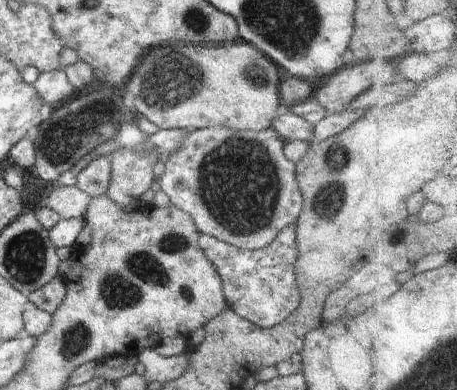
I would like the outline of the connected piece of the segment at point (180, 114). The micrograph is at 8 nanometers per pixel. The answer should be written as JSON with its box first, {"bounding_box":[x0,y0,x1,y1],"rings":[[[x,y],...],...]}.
{"bounding_box":[124,39,280,131],"rings":[[[238,39],[223,47],[168,44],[150,51],[124,86],[127,102],[160,130],[184,131],[224,126],[260,131],[278,117],[280,77],[268,56],[254,44]]]}

